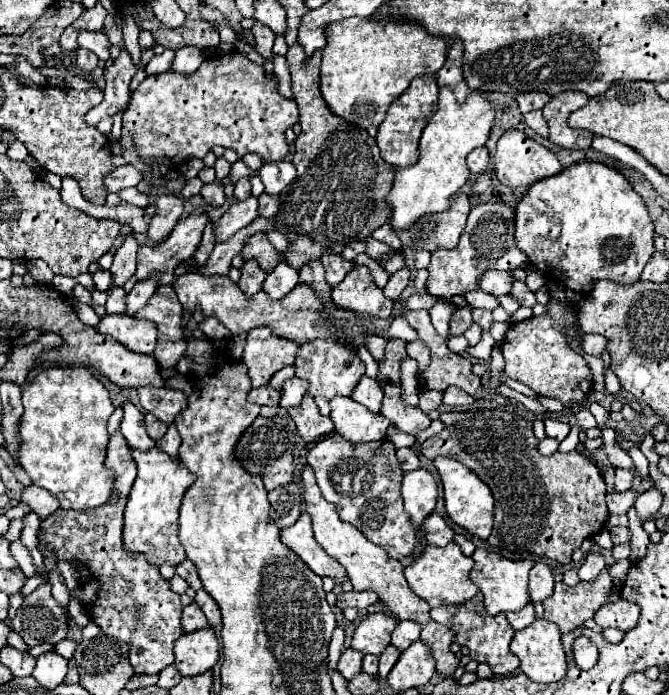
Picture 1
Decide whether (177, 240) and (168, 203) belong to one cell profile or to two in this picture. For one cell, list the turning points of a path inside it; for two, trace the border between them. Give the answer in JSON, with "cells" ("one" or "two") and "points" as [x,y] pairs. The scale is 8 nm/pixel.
{"cells":"two","points":[[148,243],[150,245],[155,245],[159,242],[162,242],[173,231],[173,228],[177,225],[177,222],[180,222],[181,219]]}

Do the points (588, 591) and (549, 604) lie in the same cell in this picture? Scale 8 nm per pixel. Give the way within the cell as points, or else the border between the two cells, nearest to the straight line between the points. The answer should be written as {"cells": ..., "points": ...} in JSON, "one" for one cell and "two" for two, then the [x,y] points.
{"cells":"one","points":[[569,605]]}

